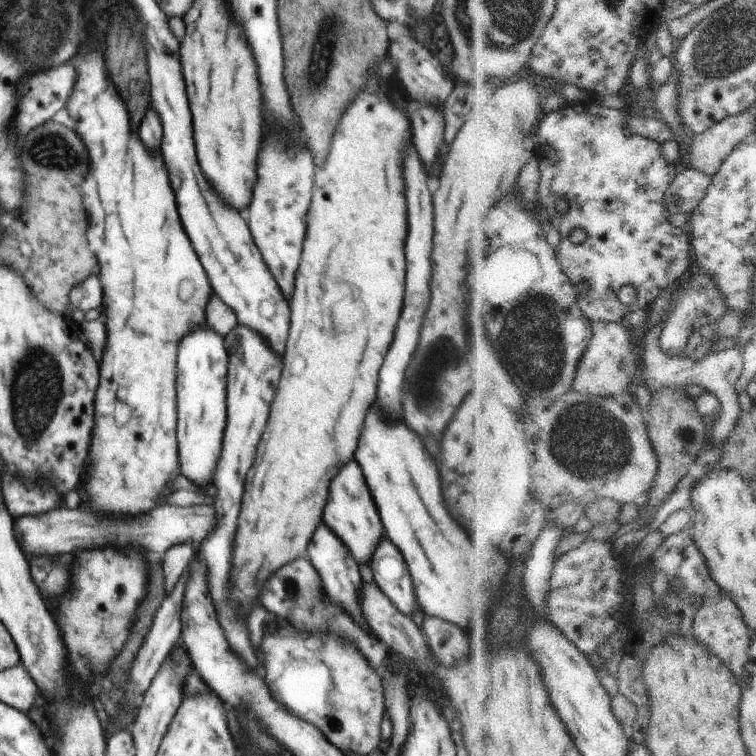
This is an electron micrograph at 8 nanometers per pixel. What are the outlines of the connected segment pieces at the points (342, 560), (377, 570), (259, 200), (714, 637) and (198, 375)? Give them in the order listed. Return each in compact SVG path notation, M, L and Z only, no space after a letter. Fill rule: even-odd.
M320 524L316 528L316 534L308 546L308 558L314 564L314 568L320 572L320 578L324 582L323 588L325 592L332 596L332 601L336 602L339 607L345 609L352 614L352 618L361 626L367 626L364 622L362 614L360 614L359 589L361 588L360 572L358 572L358 562L348 554L348 548L344 548L342 540L336 538L336 534L332 534L324 524Z
M384 538L378 542L378 548L374 550L370 562L376 584L386 592L386 596L390 596L400 612L410 616L416 610L416 596L402 554L390 540Z
M278 132L268 134L268 144L260 148L258 168L256 168L256 186L252 192L252 202L248 206L248 228L258 250L264 256L264 262L272 270L284 298L292 300L294 278L300 266L302 242L308 228L308 204L312 198L314 186L314 162L306 146L298 148L290 138L284 138Z
M726 592L707 600L698 611L694 630L696 636L708 645L710 650L732 666L736 676L744 676L744 668L747 668L750 660L754 630L747 623L742 607L732 595Z
M194 330L178 346L178 454L180 470L198 490L210 484L220 458L226 426L226 366L224 340L208 330Z

